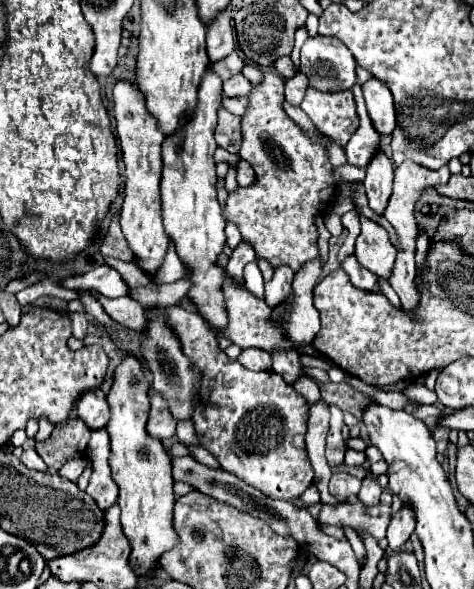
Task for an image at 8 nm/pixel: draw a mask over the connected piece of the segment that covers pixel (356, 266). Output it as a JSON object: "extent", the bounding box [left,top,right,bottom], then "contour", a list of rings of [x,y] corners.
{"extent":[343,256,381,294],"contour":[[[349,256],[349,258],[343,262],[343,270],[349,274],[349,280],[351,280],[351,284],[353,284],[355,288],[367,290],[367,292],[375,292],[375,294],[381,292],[381,288],[379,288],[379,284],[377,284],[377,276],[371,274],[369,270],[365,270],[365,268],[357,262],[355,256]]]}

